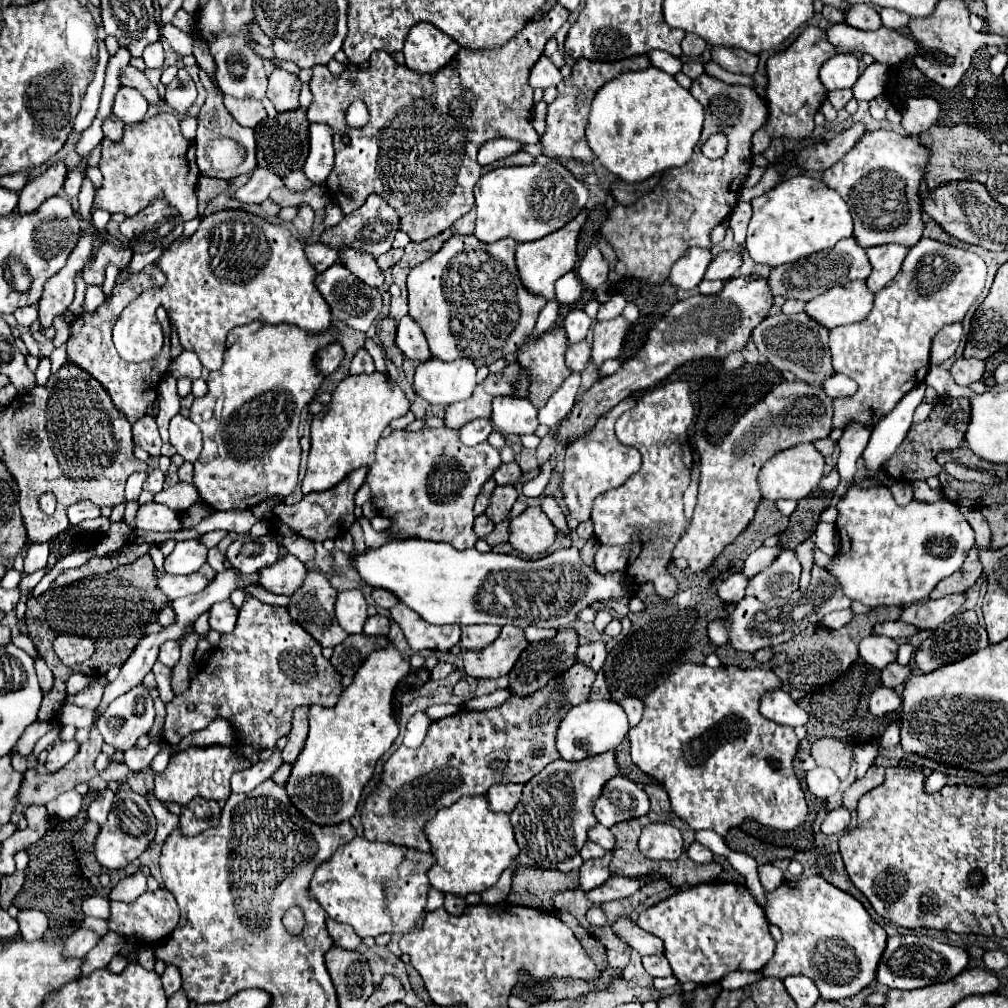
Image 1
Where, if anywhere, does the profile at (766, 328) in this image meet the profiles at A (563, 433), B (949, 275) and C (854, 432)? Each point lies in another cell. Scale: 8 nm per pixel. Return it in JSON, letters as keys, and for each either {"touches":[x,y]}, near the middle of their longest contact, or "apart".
{"A":{"touches":[756,325]},"B":{"touches":[829,352]},"C":"apart"}

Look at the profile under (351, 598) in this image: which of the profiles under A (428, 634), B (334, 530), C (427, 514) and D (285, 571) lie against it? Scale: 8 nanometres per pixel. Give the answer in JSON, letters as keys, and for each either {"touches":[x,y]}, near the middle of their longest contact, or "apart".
{"A":"apart","B":"apart","C":"apart","D":"apart"}

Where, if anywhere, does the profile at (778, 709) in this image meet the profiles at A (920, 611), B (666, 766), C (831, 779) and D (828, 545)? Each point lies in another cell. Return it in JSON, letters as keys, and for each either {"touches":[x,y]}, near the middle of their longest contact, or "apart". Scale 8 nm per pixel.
{"A":"apart","B":{"touches":[767,717]},"C":"apart","D":"apart"}

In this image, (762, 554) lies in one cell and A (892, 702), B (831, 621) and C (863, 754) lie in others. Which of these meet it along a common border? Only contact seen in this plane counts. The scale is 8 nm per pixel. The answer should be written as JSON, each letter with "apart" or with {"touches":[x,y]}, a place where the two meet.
{"A":"apart","B":"apart","C":"apart"}

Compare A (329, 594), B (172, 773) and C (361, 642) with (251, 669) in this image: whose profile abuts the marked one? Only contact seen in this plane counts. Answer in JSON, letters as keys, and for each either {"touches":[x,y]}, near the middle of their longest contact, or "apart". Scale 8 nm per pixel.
{"A":{"touches":[303,628]},"B":{"touches":[240,754]},"C":{"touches":[334,668]}}

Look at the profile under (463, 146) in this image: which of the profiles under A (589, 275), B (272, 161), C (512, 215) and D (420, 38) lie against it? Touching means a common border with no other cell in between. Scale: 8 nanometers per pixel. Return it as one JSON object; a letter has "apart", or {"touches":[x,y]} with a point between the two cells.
{"A":"apart","B":{"touches":[306,116]},"C":{"touches":[493,169]},"D":{"touches":[433,73]}}

